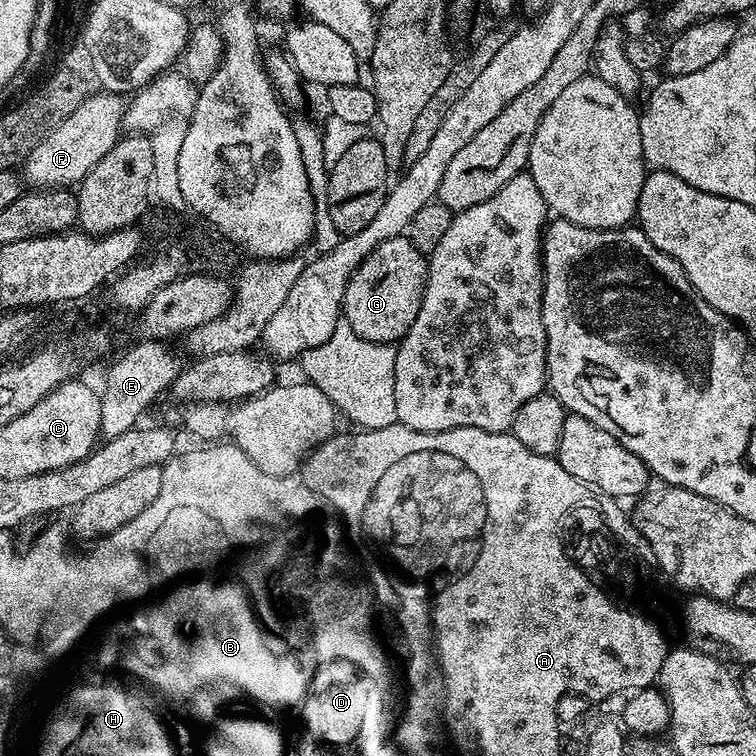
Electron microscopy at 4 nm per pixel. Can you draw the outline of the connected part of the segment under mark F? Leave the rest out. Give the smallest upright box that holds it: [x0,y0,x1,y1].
[22,90,126,188]

